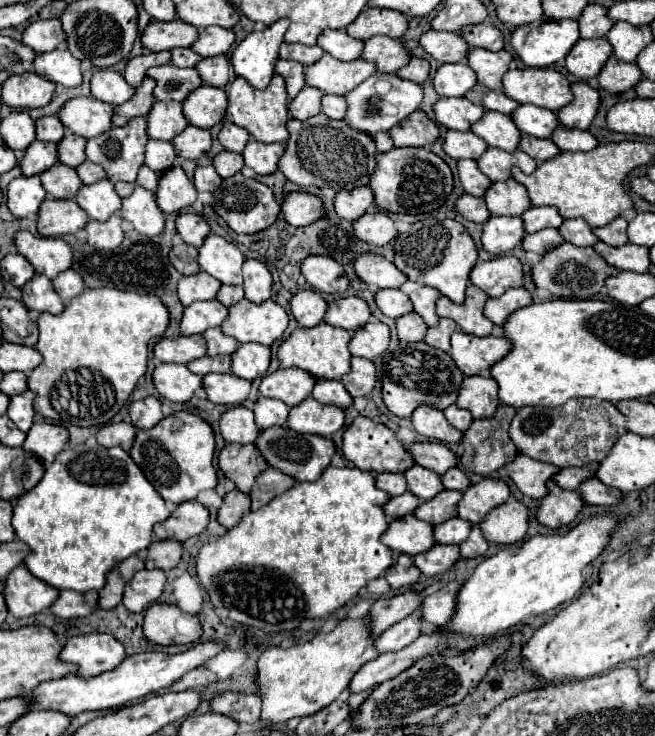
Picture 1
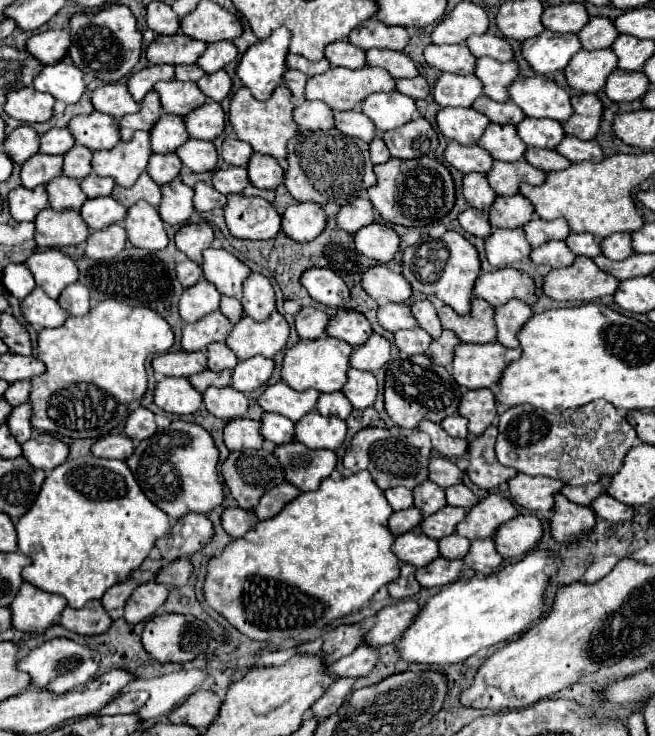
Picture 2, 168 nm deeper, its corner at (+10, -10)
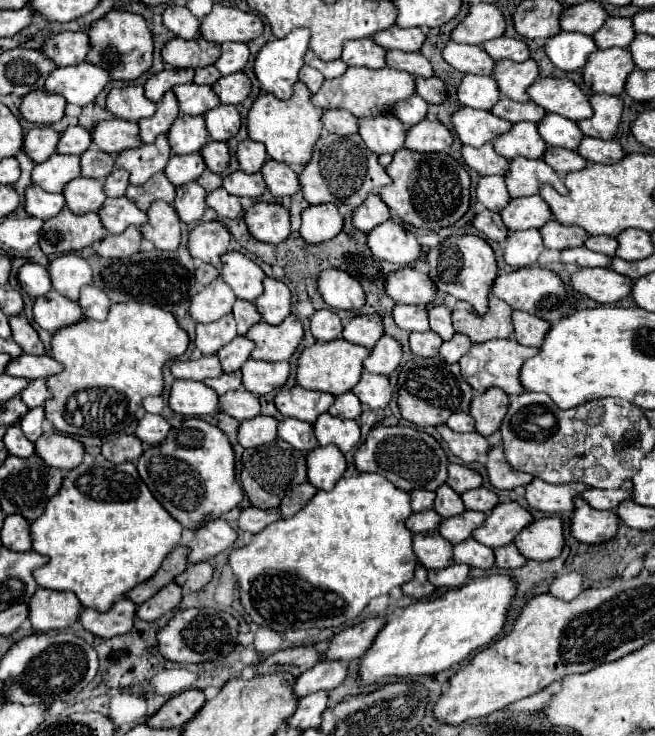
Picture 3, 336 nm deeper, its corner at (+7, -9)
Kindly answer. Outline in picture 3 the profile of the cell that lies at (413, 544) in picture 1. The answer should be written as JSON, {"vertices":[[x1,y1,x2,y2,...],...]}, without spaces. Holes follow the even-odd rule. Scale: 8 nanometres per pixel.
{"vertices":[[437,530,413,536,413,552,417,560,429,570,447,568,453,562,453,544,447,542]]}

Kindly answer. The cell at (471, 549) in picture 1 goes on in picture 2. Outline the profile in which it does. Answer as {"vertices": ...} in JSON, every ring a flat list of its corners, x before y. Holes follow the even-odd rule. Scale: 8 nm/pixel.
{"vertices":[[478,539,478,541,472,541,470,553,464,563,476,573,492,573,502,565,502,561,504,557,496,551,492,539,486,539,486,541]]}

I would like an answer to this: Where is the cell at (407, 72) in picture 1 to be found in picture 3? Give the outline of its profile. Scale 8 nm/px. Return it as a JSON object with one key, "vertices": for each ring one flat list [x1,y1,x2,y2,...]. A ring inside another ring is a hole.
{"vertices":[[417,78,415,92,429,104,441,104,445,98,445,86,439,78]]}

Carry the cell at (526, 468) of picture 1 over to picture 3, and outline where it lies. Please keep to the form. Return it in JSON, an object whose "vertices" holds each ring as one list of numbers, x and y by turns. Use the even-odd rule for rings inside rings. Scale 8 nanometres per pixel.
{"vertices":[[533,478,533,482,525,486,525,500,531,508,547,514,571,512,573,498,583,490,583,484,549,484,545,480]]}

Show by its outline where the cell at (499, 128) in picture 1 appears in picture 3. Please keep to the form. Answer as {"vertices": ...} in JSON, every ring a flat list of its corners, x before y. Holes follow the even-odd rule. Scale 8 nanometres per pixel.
{"vertices":[[517,122,511,126,509,132,493,140,493,148,497,150,497,154,505,156,507,160,515,156,541,158,547,144,541,140,537,126,533,122]]}

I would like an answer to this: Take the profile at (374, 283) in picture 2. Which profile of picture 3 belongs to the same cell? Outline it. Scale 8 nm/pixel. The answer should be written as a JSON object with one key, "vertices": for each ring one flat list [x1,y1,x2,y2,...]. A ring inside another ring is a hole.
{"vertices":[[401,268,395,274,389,274,389,278,385,280,385,292,395,300,395,304,427,306,433,300,433,292,437,292,437,288,433,290,433,284,431,284,427,274,421,274,421,272,411,270,411,268]]}

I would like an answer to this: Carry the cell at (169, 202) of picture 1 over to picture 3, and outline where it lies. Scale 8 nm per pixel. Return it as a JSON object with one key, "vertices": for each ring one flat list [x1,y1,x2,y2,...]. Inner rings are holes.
{"vertices":[[197,182,177,186,177,196,175,196,173,208,175,208,179,220,185,224,201,220,201,216,205,212,205,196,207,196,207,192]]}

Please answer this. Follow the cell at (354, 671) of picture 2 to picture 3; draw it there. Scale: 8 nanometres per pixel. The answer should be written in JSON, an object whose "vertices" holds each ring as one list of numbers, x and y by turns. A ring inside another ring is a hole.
{"vertices":[[319,662,315,668,303,672,295,682,295,694,299,698,319,692,319,690,333,690,337,688,345,678,349,670,345,662]]}

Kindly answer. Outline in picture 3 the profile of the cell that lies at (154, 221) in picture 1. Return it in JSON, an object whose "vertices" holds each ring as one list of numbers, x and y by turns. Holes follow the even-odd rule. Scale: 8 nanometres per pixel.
{"vertices":[[153,202,147,210,149,220,139,228,143,238,153,242,157,250,175,250,181,242,181,222,177,212,167,202]]}

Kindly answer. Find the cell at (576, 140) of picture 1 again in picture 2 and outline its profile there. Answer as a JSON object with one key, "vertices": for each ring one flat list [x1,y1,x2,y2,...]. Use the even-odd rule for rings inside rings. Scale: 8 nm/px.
{"vertices":[[564,137,562,143,556,147,556,151,566,159,570,159,572,163,578,163,578,161,598,163,604,159,604,153,596,141,582,141,578,137]]}

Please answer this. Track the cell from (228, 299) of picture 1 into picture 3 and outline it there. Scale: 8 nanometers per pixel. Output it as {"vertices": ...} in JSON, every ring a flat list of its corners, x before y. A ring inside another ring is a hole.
{"vertices":[[235,300,233,316,237,320,237,332,239,334,245,334,253,324,257,324,261,320,257,308,247,300]]}

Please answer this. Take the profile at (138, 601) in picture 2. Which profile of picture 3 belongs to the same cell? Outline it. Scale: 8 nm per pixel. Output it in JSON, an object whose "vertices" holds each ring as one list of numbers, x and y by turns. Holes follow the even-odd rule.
{"vertices":[[171,582,169,586,163,586,153,598,149,598,141,606,137,606,137,618,155,620,155,618,175,610,179,602,181,602,181,586]]}

